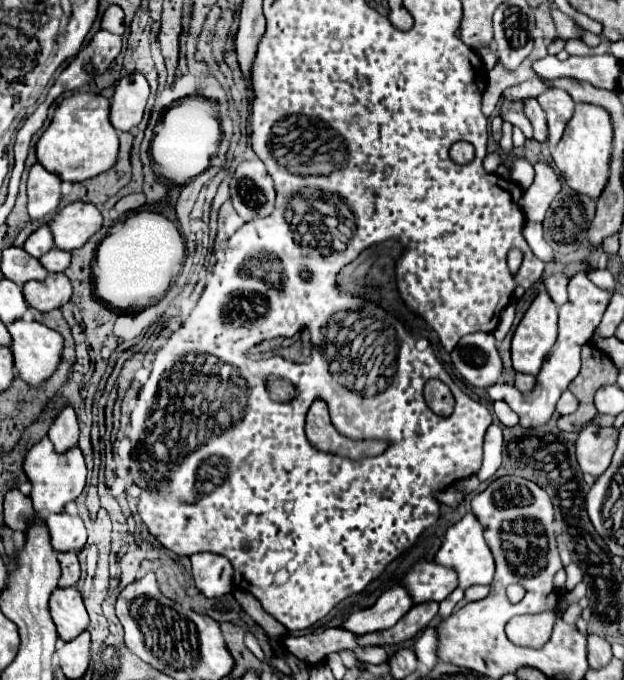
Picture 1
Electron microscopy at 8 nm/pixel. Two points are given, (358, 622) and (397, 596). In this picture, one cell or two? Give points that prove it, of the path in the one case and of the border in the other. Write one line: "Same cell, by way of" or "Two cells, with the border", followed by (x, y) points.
Same cell, by way of (377, 613)

